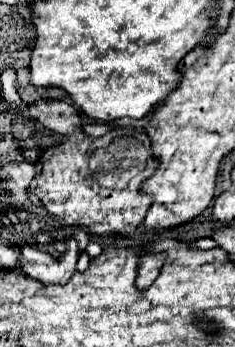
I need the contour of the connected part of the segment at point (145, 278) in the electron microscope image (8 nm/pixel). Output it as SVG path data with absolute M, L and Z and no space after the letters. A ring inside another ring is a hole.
M145 256L139 264L139 276L137 276L137 288L147 288L159 274L159 268L163 266L163 256Z

